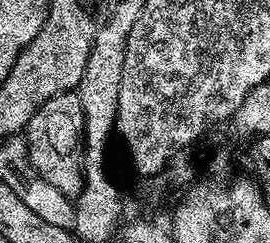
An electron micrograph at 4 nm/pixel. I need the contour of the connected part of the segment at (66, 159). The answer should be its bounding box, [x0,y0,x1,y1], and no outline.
[24,91,84,198]

